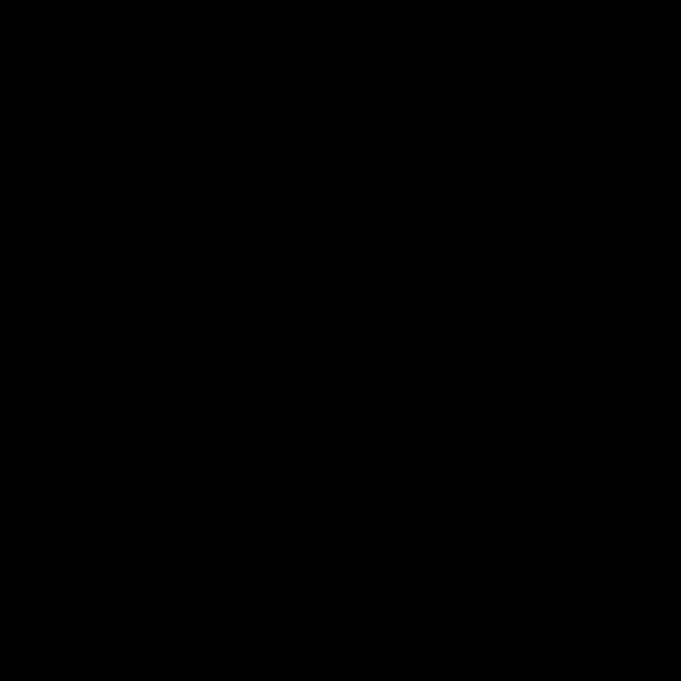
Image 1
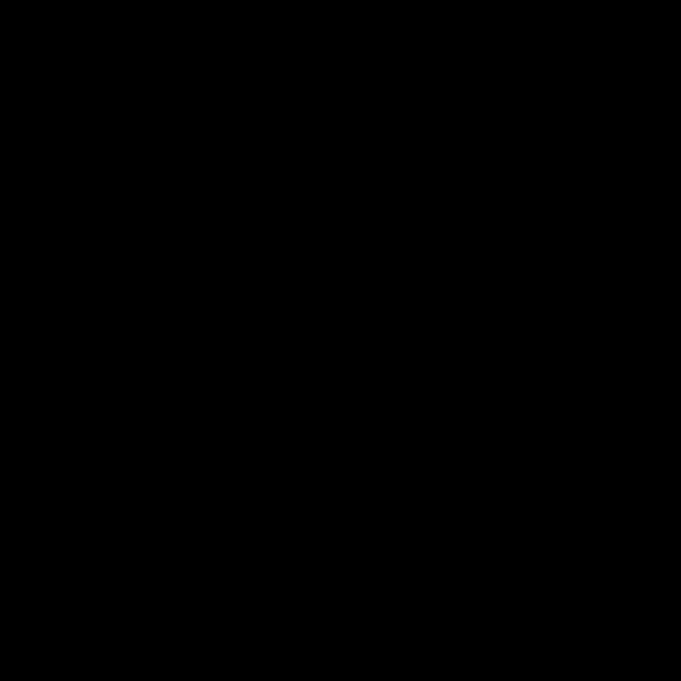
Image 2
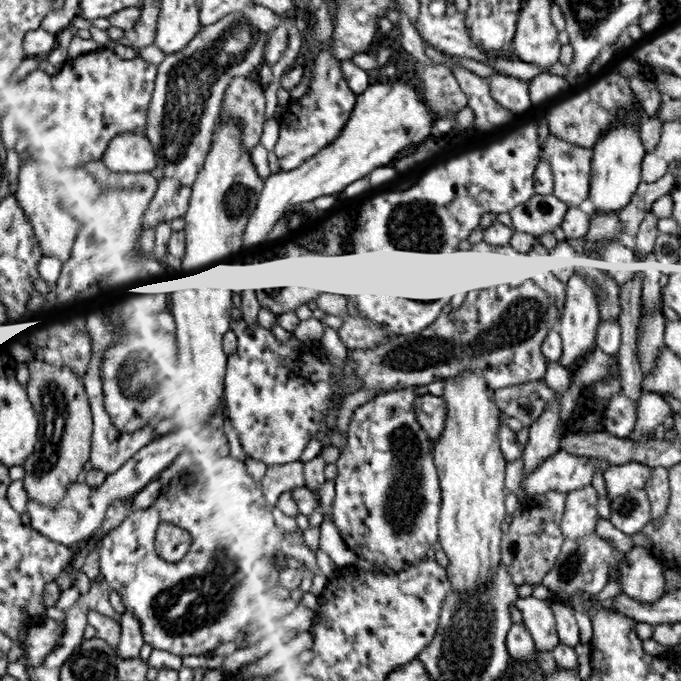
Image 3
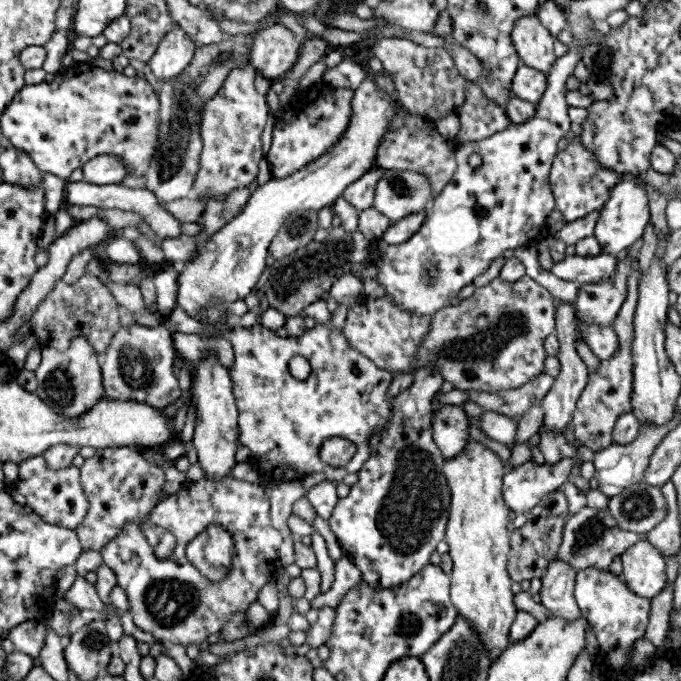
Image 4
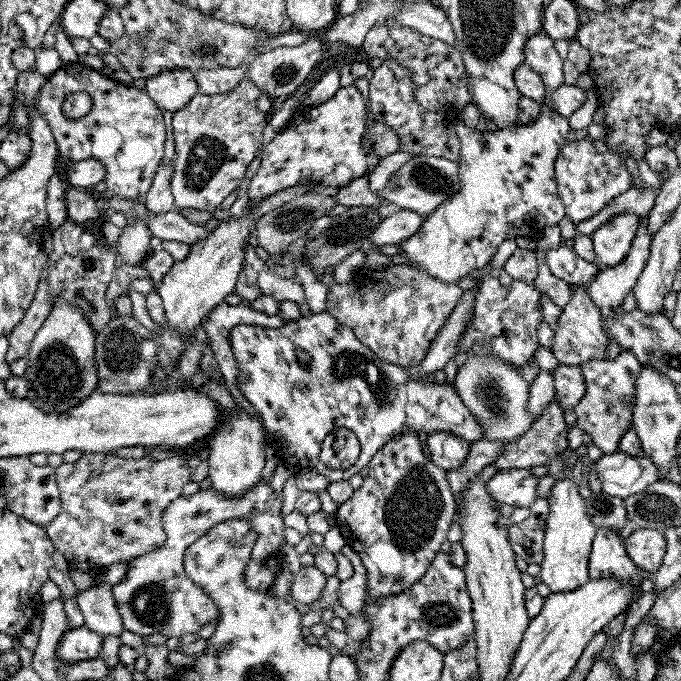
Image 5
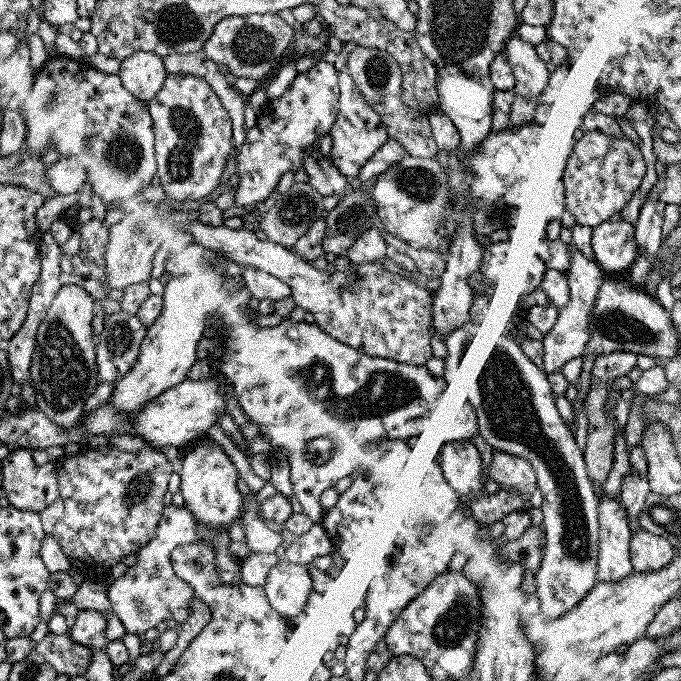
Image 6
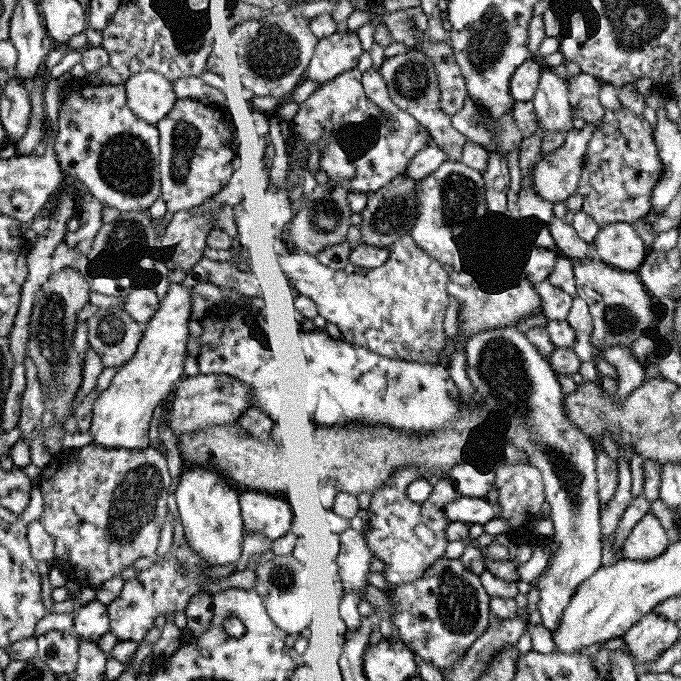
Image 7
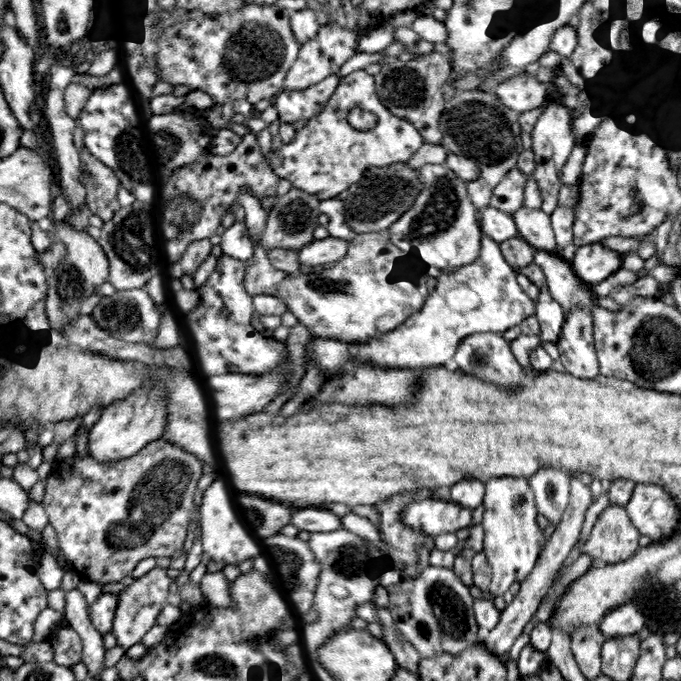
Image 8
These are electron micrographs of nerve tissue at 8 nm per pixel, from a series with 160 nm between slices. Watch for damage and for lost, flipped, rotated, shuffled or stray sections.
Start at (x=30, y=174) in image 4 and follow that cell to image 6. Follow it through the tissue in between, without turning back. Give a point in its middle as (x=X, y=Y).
(x=11, y=138)

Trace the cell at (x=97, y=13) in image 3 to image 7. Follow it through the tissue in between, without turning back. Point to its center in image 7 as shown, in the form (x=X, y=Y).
(x=63, y=17)

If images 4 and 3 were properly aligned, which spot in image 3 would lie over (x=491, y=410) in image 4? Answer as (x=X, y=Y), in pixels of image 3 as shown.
(x=484, y=407)

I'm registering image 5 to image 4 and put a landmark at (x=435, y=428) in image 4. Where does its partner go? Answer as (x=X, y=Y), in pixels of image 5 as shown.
(x=424, y=424)

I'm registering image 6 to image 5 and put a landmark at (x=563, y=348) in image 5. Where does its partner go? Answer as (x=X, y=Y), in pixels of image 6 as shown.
(x=568, y=343)

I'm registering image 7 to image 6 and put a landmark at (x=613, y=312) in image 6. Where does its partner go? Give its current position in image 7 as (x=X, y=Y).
(x=624, y=308)

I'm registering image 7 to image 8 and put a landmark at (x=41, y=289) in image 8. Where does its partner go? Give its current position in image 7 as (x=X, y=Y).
(x=21, y=297)

